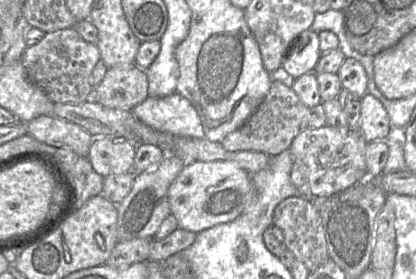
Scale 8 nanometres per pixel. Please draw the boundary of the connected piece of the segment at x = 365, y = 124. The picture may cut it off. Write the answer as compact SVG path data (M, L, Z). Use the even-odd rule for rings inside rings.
M366 93L361 97L359 133L366 143L385 140L392 127L383 104L373 95Z

